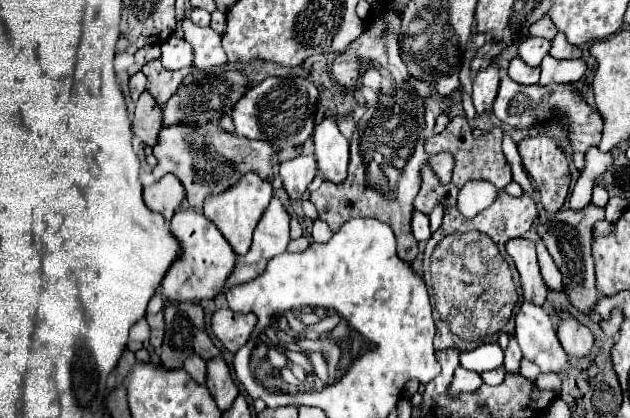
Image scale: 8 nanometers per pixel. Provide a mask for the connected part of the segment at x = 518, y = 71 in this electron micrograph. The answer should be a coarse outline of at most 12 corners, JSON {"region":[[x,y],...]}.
{"region":[[514,58],[508,76],[518,84],[536,84],[540,68]]}

